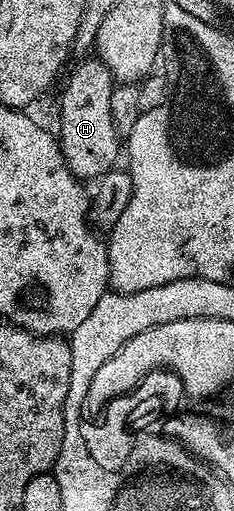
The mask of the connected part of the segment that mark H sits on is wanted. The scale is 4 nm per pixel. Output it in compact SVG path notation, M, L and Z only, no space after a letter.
M83 58L75 68L75 73L67 80L67 85L63 88L63 97L59 100L59 132L57 139L59 148L63 152L63 158L69 170L77 178L98 178L105 175L116 167L118 158L121 156L121 137L119 131L113 126L113 114L109 110L109 98L113 98L113 90L116 86L116 79L111 75L109 69L103 65L98 58Z

